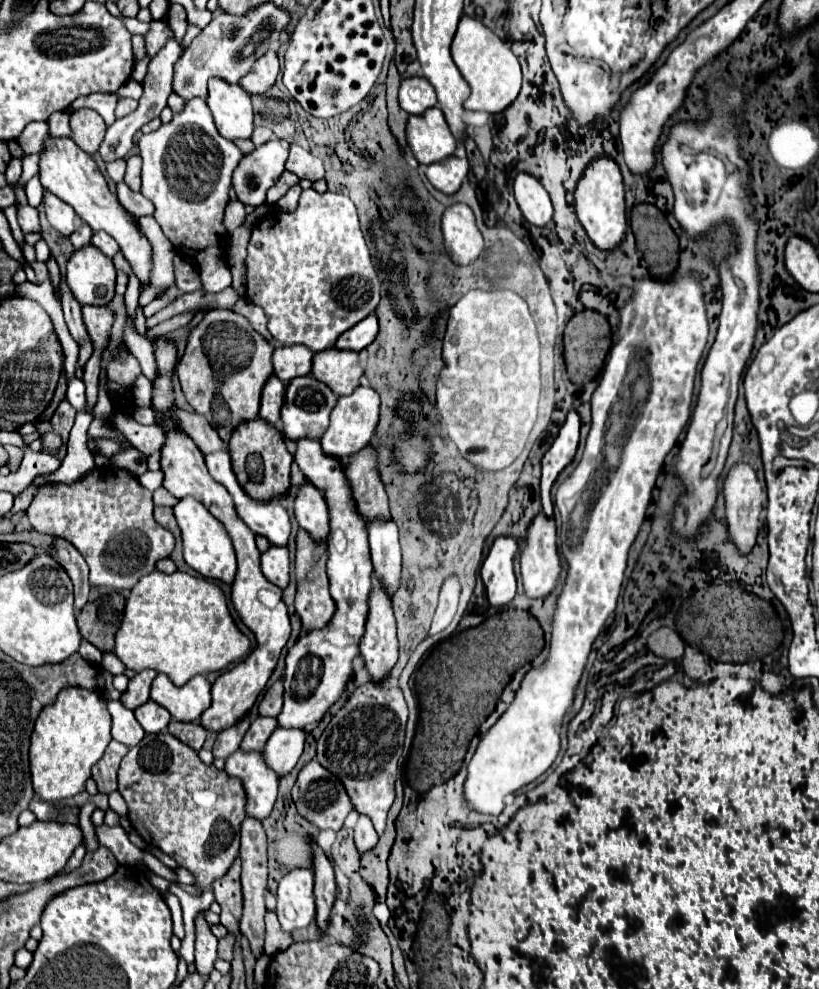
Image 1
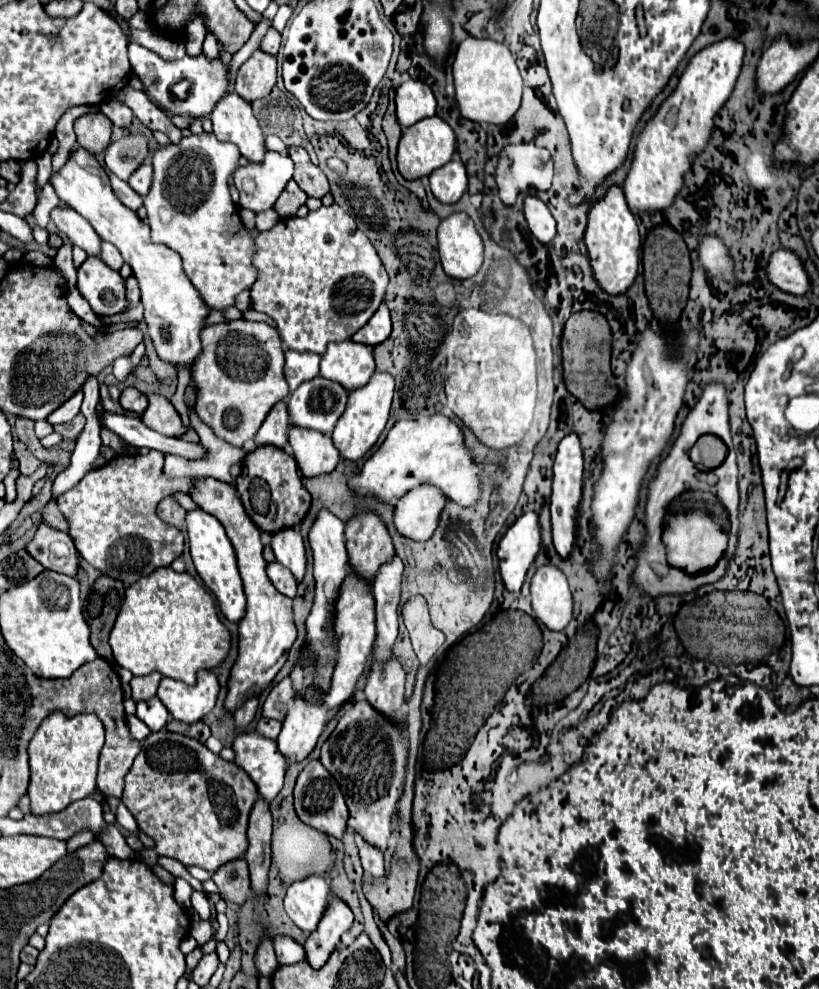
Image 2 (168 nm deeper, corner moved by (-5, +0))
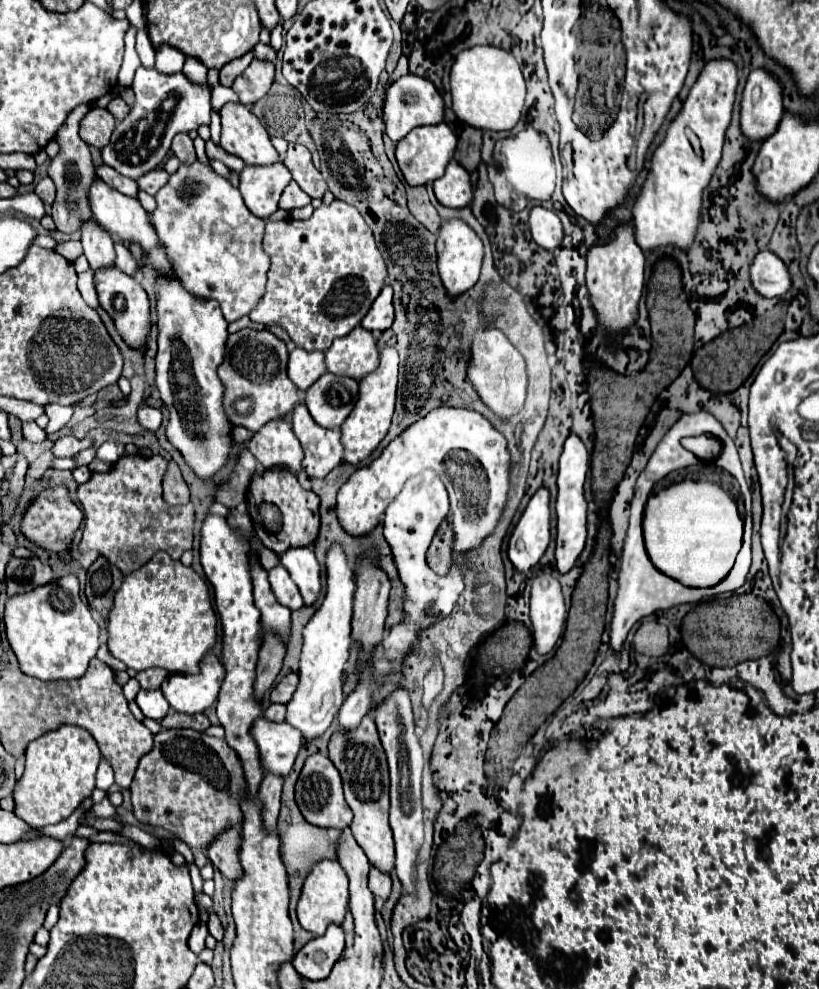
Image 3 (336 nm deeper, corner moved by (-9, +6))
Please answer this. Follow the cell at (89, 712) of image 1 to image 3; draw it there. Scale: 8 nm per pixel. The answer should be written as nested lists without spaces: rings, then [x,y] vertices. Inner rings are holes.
[[[60,726],[32,740],[26,750],[26,770],[14,788],[14,814],[32,828],[66,820],[94,790],[94,774],[102,760],[98,742],[80,726]]]

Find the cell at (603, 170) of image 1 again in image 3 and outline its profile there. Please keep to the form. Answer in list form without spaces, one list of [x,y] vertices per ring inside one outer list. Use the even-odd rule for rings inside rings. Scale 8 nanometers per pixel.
[[[630,222],[618,224],[604,242],[594,244],[588,250],[586,264],[588,264],[586,286],[592,298],[592,306],[598,312],[600,326],[610,334],[626,330],[638,318],[638,300],[644,288],[644,264],[646,264],[644,252],[634,238],[634,226]]]

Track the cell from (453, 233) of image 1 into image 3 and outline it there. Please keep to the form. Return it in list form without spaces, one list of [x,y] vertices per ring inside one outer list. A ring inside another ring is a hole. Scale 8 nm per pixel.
[[[460,218],[444,220],[440,230],[438,230],[438,240],[436,240],[436,252],[438,252],[438,270],[442,276],[442,282],[448,290],[450,296],[462,294],[470,290],[480,274],[480,266],[484,260],[484,244],[478,238],[478,234]]]

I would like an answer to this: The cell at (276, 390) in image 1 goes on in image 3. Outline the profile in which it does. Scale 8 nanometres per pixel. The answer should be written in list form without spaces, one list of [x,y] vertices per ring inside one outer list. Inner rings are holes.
[[[288,418],[270,420],[248,440],[246,446],[264,468],[284,466],[294,474],[302,470],[302,448]]]

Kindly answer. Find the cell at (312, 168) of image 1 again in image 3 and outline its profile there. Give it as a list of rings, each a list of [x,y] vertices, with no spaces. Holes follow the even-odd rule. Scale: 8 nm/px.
[[[290,144],[284,164],[290,168],[292,178],[298,182],[298,186],[312,198],[322,198],[328,190],[326,180],[322,178],[320,170],[312,164],[312,154],[302,144]]]

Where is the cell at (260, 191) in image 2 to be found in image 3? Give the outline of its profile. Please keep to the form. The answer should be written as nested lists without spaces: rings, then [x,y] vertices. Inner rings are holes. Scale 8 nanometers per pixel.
[[[280,160],[270,166],[244,166],[240,172],[240,194],[254,216],[268,218],[278,210],[282,190],[292,180],[286,164]]]

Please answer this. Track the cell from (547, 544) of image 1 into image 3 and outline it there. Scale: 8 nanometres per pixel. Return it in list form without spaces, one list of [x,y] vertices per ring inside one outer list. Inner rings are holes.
[[[546,572],[532,578],[530,594],[530,618],[532,618],[532,638],[534,648],[540,654],[548,654],[558,638],[562,636],[566,624],[566,602],[560,582]]]

